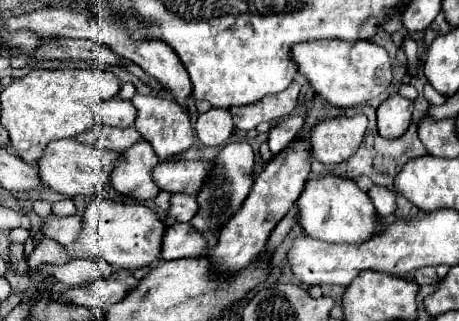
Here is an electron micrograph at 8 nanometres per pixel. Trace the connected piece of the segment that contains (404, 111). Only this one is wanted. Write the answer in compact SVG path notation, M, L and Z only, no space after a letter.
M402 95L388 97L378 107L378 133L384 139L396 139L404 135L412 121L414 103Z

